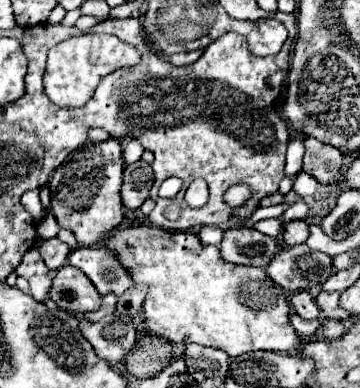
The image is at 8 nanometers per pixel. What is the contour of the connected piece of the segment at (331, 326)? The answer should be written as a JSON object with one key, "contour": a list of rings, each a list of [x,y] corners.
{"contour":[[[326,318],[326,320],[322,320],[322,334],[328,340],[336,340],[336,338],[340,338],[344,334],[344,326],[342,326],[340,320]]]}

